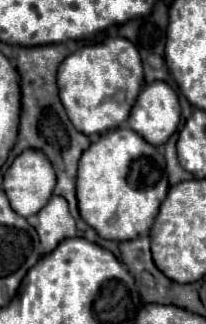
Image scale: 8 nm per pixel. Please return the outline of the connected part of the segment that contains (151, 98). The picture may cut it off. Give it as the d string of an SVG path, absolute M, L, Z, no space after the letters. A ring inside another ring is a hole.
M152 82L142 88L130 110L128 124L146 142L164 144L180 124L180 104L176 92L166 82Z

